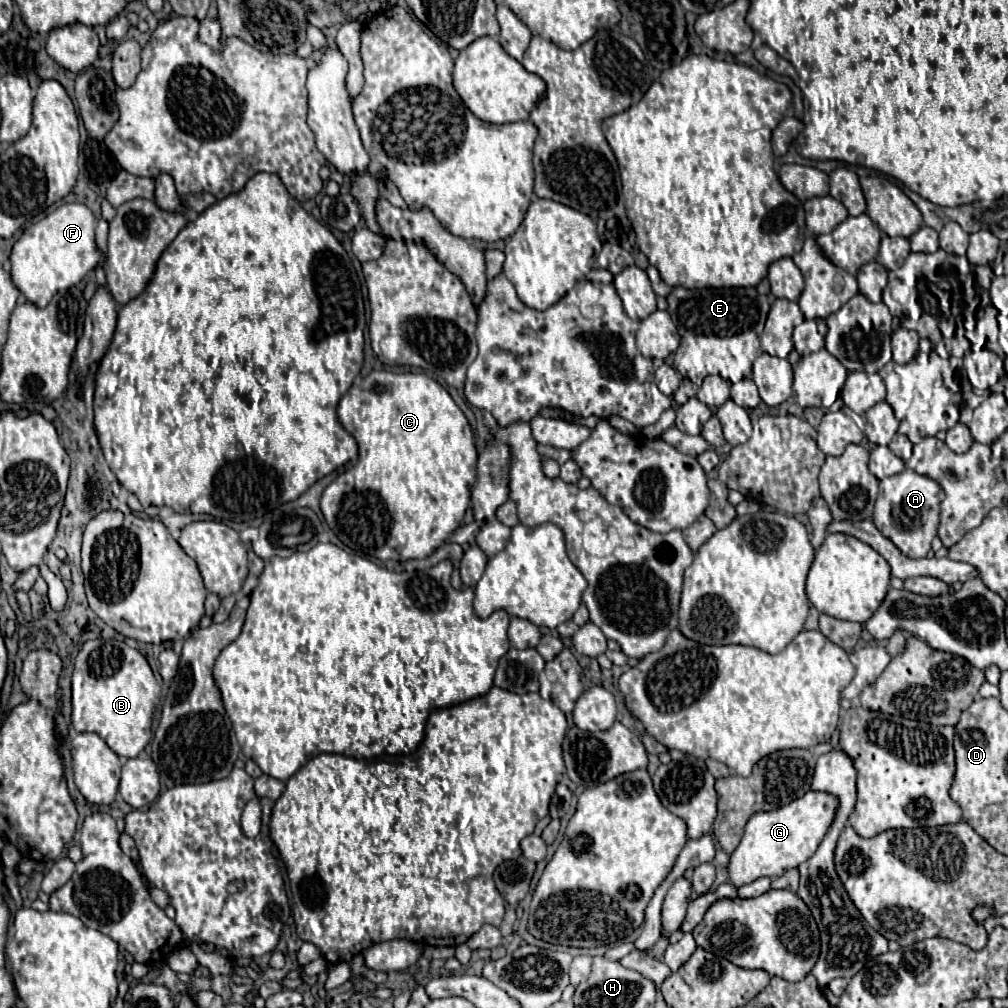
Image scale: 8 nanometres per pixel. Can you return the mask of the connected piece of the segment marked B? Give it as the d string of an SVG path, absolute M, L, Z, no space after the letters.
M88 640L76 656L72 674L72 726L76 732L96 732L118 756L136 758L152 738L152 714L160 702L160 684L156 682L146 658L118 640Z

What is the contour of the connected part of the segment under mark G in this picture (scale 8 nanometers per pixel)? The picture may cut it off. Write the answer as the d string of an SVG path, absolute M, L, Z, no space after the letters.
M806 792L802 798L778 810L754 814L746 824L742 842L730 854L730 862L728 862L730 884L740 888L762 876L778 878L786 870L796 868L798 864L806 862L816 852L820 840L828 832L834 820L836 806L838 806L838 800L832 794Z

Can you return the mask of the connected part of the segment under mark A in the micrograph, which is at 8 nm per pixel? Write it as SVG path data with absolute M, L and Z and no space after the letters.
M906 468L900 474L880 480L880 492L878 492L878 498L874 504L872 522L888 540L892 540L892 544L904 556L908 556L912 560L924 558L928 554L928 550L932 546L932 538L936 536L938 526L940 526L942 498L944 498L944 490L938 482L914 472L912 468Z

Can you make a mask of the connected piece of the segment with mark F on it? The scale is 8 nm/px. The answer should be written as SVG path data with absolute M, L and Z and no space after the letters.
M70 202L58 206L44 220L28 226L20 240L12 248L12 282L20 288L26 300L44 308L52 296L62 288L72 288L84 280L84 276L96 268L100 250L94 240L96 218L92 210L82 202Z

